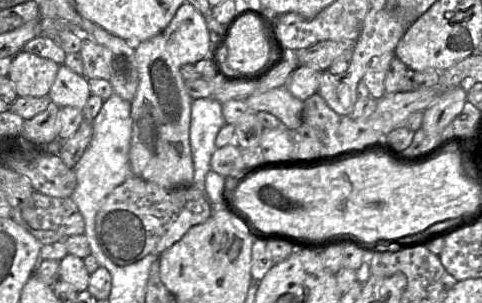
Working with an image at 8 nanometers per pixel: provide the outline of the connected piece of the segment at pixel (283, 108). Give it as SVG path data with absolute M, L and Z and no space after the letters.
M286 86L253 94L245 102L254 111L266 111L275 115L289 130L295 130L303 123L304 101L295 97Z

